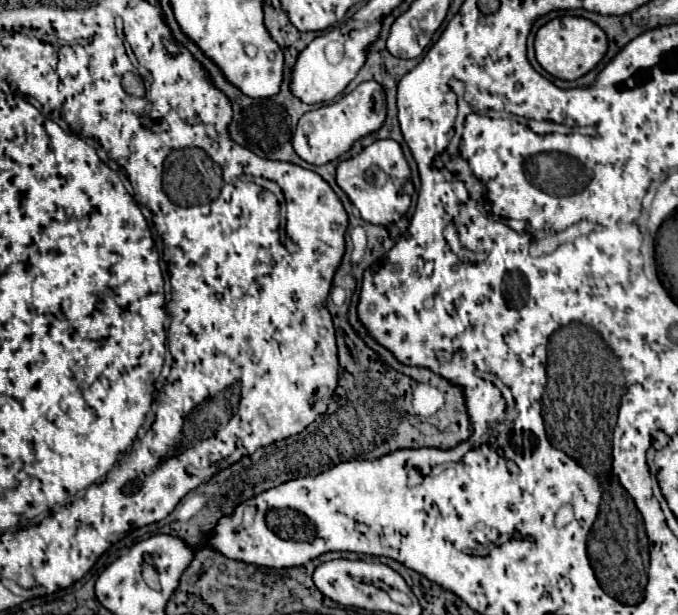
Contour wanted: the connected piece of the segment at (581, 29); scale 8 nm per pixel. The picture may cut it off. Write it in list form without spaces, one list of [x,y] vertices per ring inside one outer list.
[[[564,15],[564,17],[550,19],[546,25],[542,25],[538,29],[536,39],[534,39],[534,51],[536,51],[538,63],[542,65],[544,71],[548,71],[550,75],[554,75],[558,79],[574,81],[574,79],[582,77],[584,73],[588,73],[590,69],[594,69],[596,63],[604,57],[606,35],[602,35],[602,29],[596,23],[592,23],[590,19]]]

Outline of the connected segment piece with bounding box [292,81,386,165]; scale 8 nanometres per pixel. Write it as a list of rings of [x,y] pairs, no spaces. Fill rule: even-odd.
[[[366,81],[360,83],[348,95],[340,97],[338,101],[330,103],[330,105],[322,105],[314,111],[308,111],[302,115],[302,119],[298,121],[292,145],[294,151],[312,165],[324,165],[332,159],[336,159],[338,155],[346,153],[352,143],[376,129],[382,127],[386,117],[386,95],[382,91],[382,87],[378,87],[378,83],[374,81]]]

